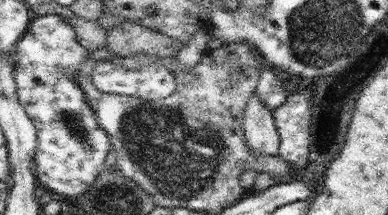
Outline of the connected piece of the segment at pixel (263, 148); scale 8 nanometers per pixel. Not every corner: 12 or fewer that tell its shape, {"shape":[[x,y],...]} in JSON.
{"shape":[[255,89],[244,109],[246,144],[254,156],[278,155],[272,110]]}

